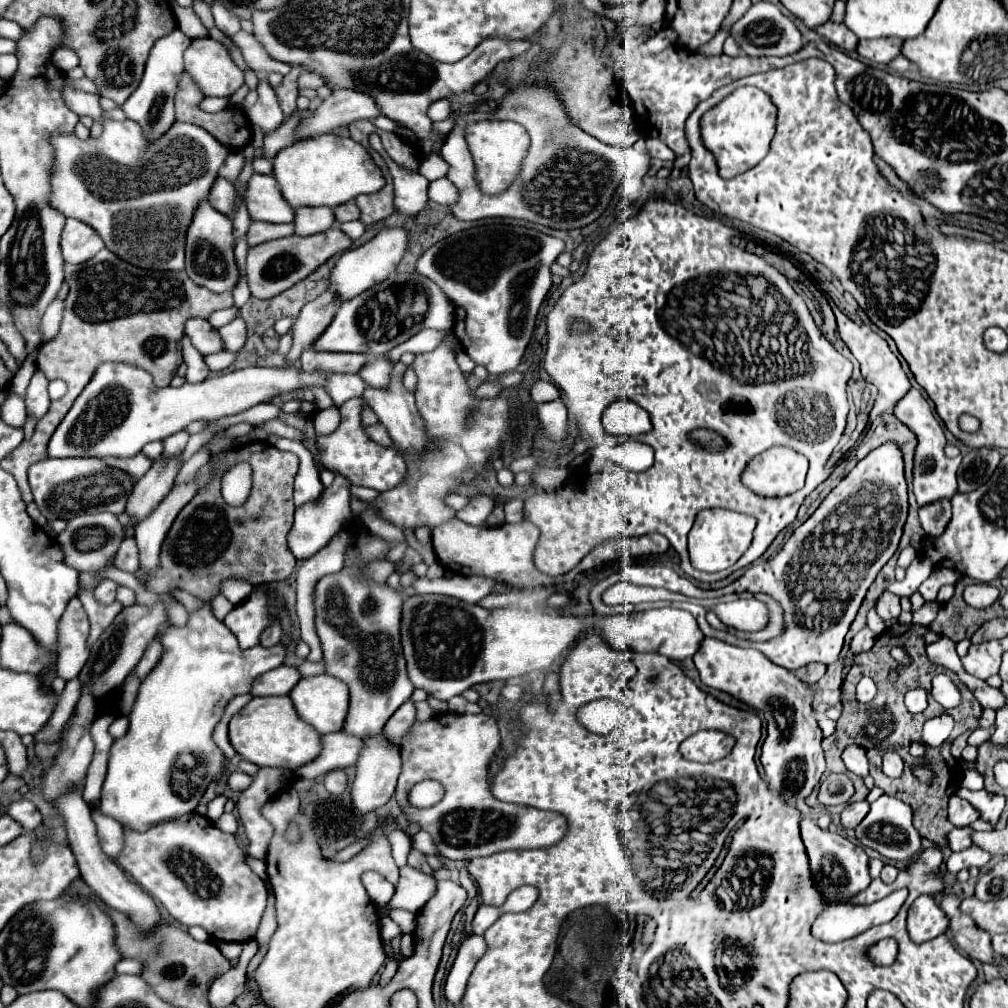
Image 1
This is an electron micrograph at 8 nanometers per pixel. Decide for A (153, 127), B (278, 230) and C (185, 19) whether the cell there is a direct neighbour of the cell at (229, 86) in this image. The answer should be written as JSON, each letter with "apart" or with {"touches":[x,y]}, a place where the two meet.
{"A":{"touches":[183,55]},"B":"apart","C":{"touches":[199,37]}}

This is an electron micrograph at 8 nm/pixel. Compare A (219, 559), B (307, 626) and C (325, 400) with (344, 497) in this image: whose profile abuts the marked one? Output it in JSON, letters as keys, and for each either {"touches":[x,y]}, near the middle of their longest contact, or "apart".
{"A":{"touches":[288,534]},"B":{"touches":[326,544]},"C":"apart"}

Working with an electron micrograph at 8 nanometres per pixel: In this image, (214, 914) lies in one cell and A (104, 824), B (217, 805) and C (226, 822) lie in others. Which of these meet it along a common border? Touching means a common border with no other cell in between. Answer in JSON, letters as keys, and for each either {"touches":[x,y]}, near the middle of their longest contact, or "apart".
{"A":{"touches":[123,844]},"B":{"touches":[209,819]},"C":{"touches":[223,831]}}

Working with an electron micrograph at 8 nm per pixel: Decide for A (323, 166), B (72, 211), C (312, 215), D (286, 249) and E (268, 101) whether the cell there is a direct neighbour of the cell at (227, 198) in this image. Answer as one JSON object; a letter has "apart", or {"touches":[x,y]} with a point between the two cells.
{"A":"apart","B":{"touches":[210,187]},"C":"apart","D":"apart","E":"apart"}

